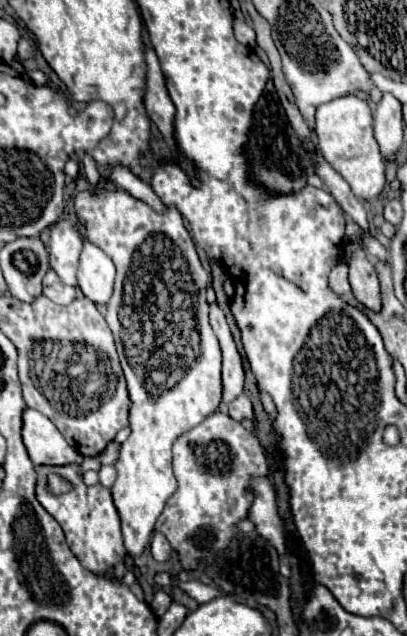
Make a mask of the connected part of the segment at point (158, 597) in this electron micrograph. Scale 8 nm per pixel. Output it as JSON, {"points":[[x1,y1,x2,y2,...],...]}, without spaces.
{"points":[[159,589,159,591,155,593,155,599,151,601,151,609,155,611,155,615,157,615,157,617,161,617,161,615,169,609,171,601,173,601,173,599,171,599,171,595,169,595,169,593,165,593,163,589]]}

